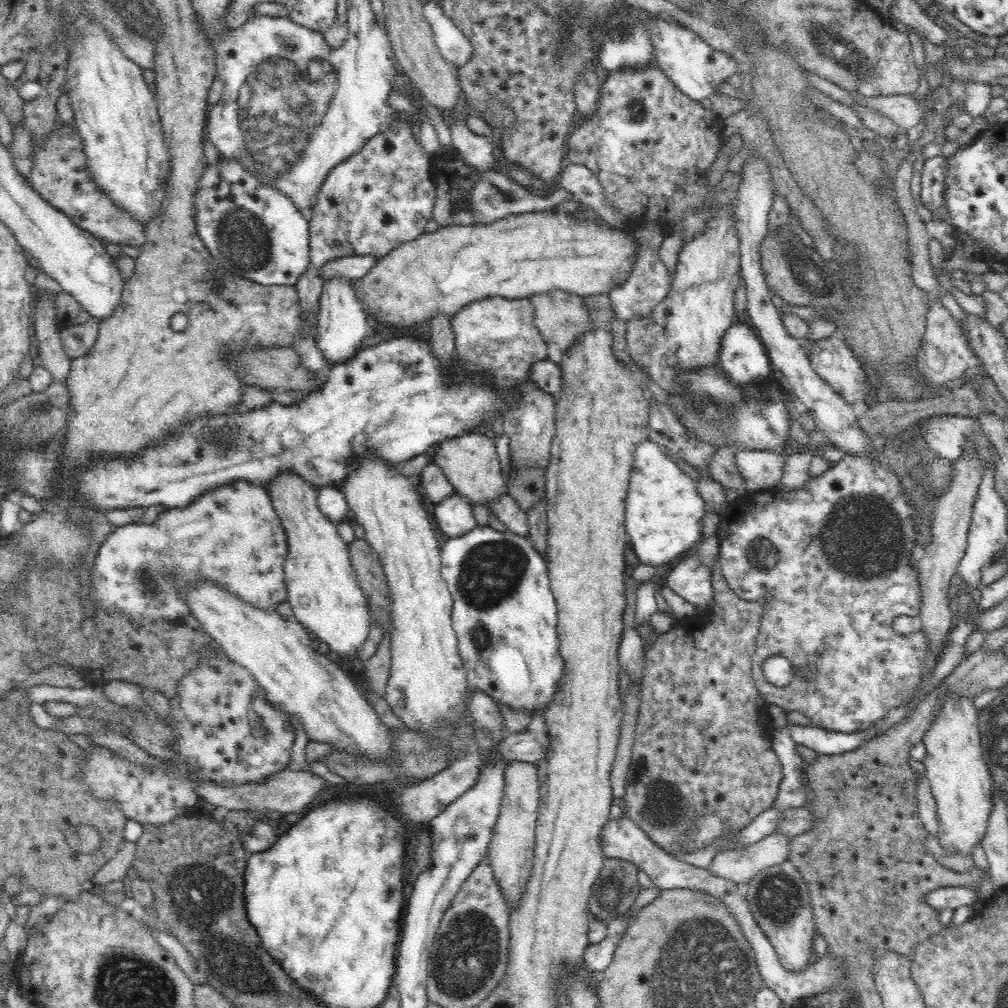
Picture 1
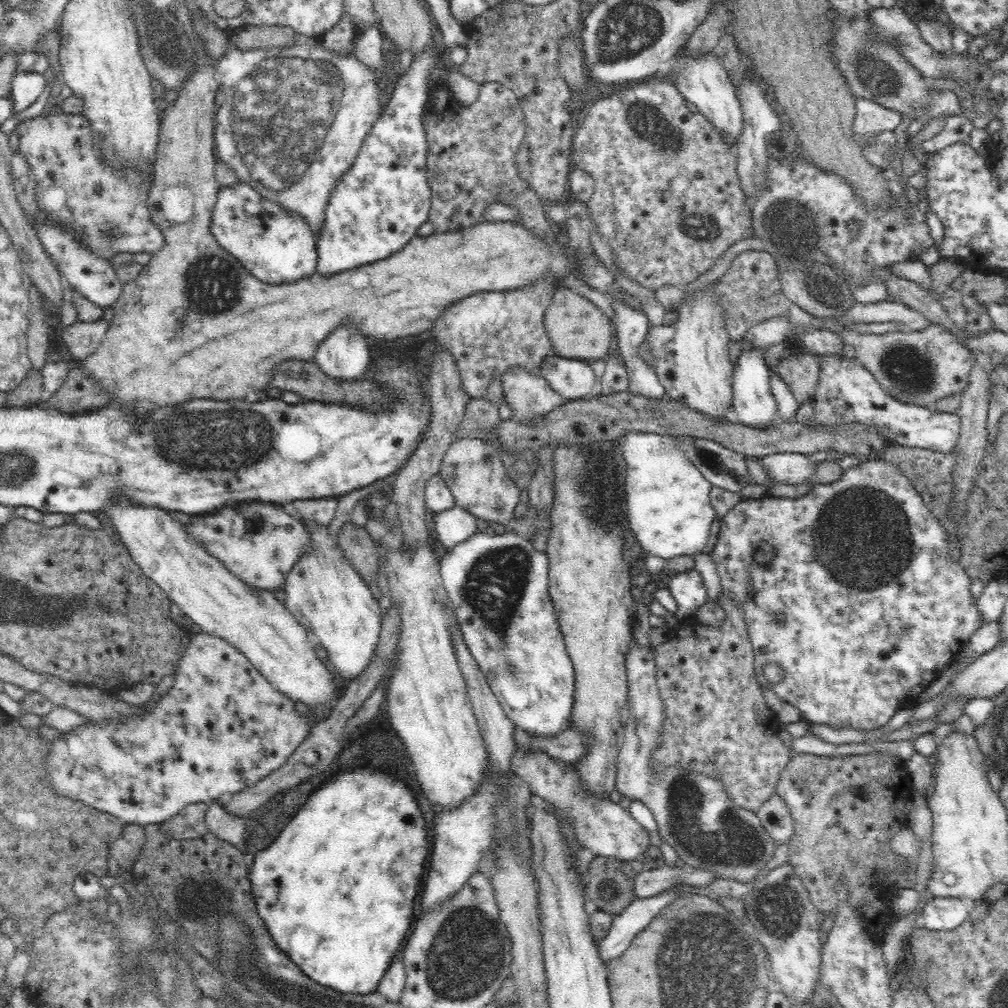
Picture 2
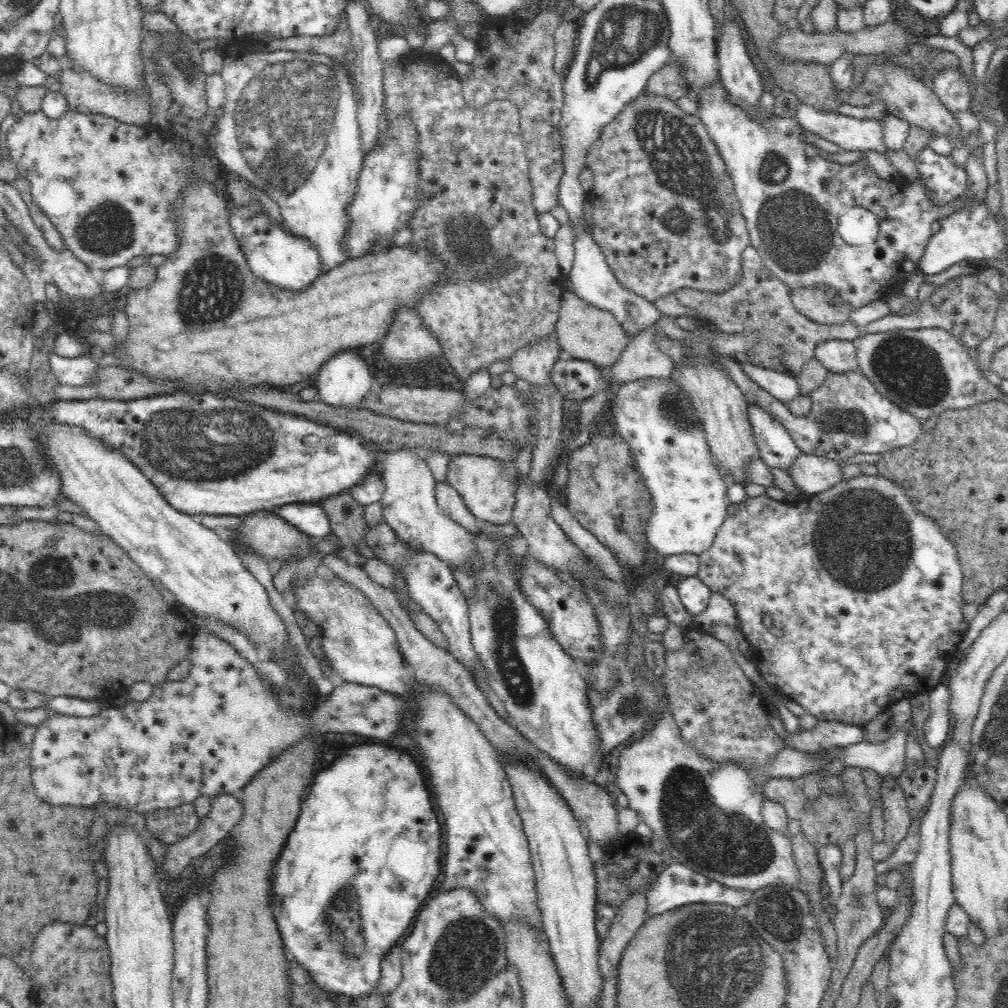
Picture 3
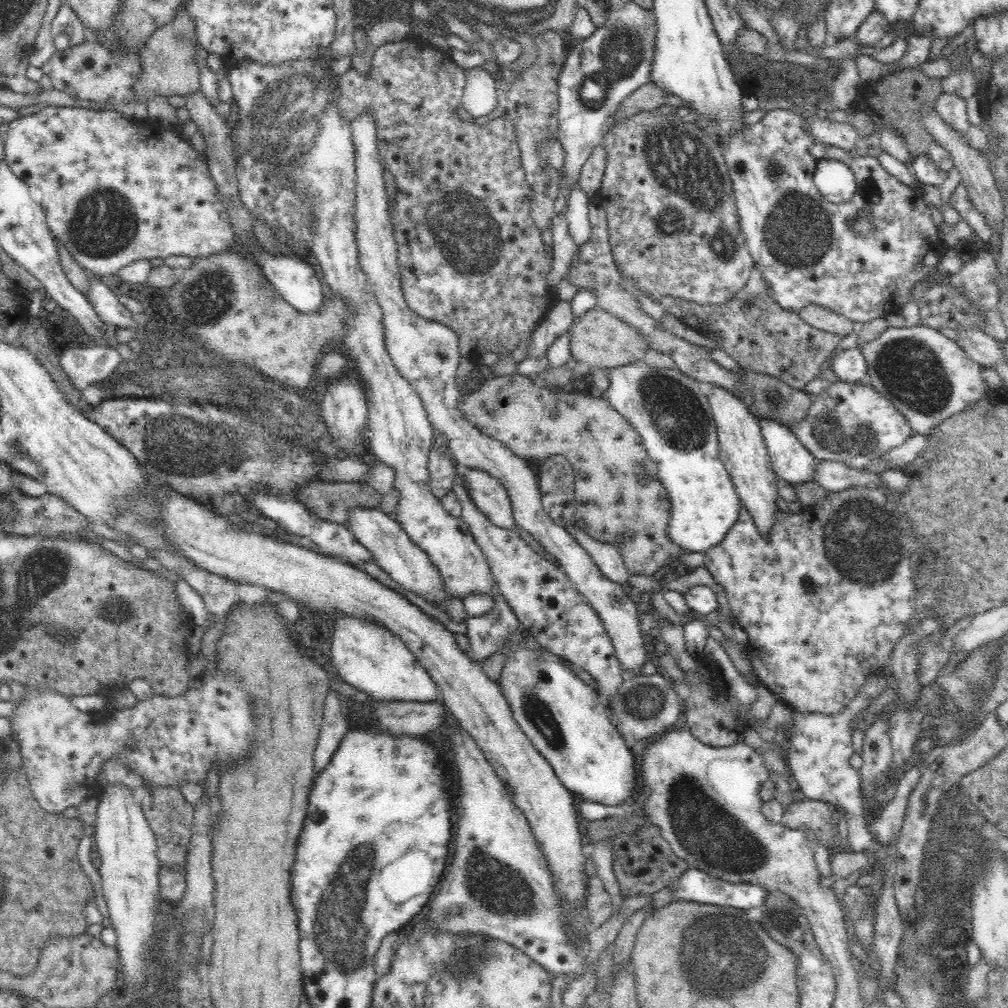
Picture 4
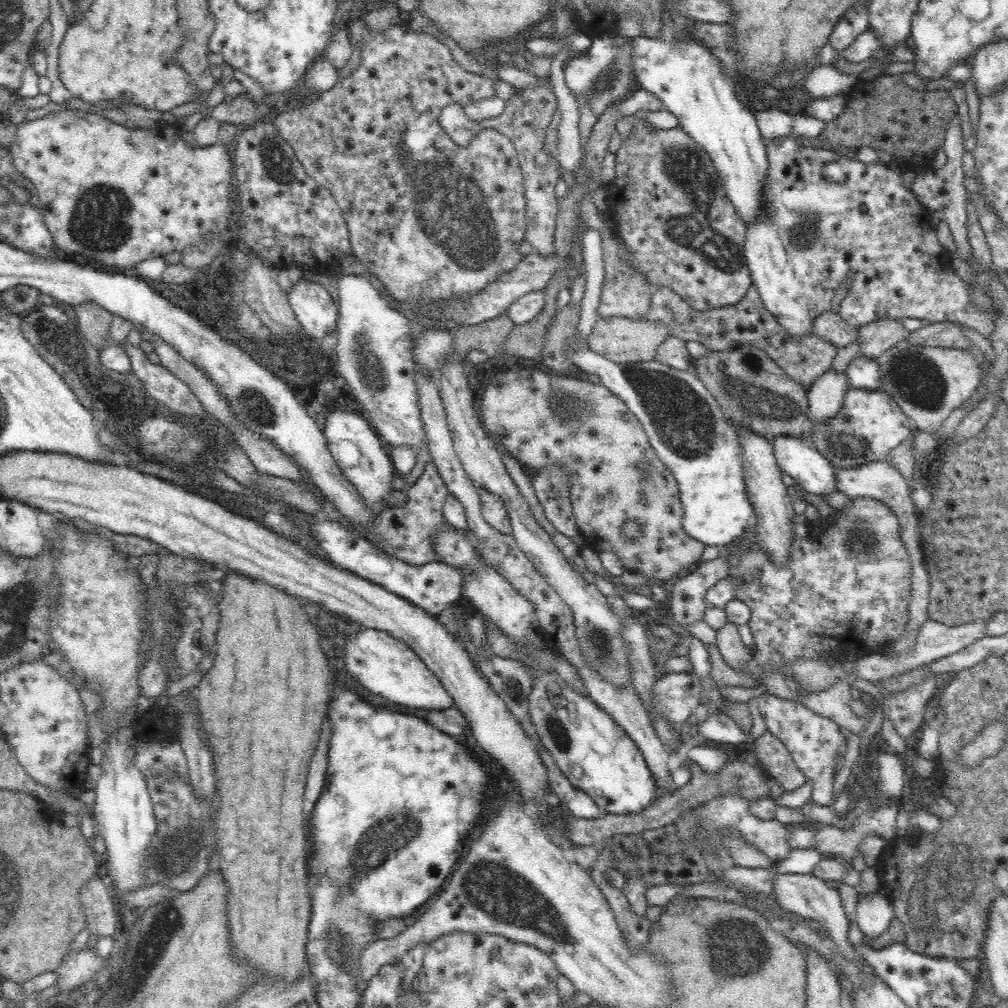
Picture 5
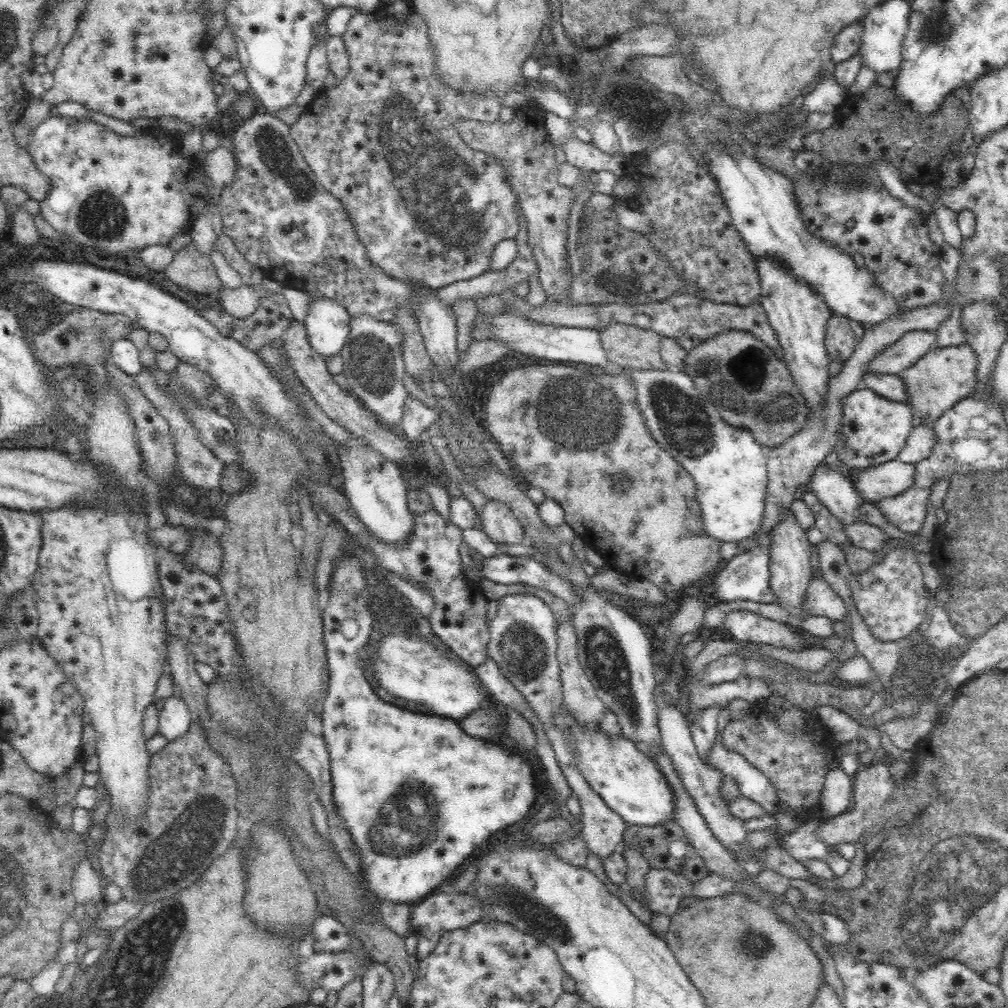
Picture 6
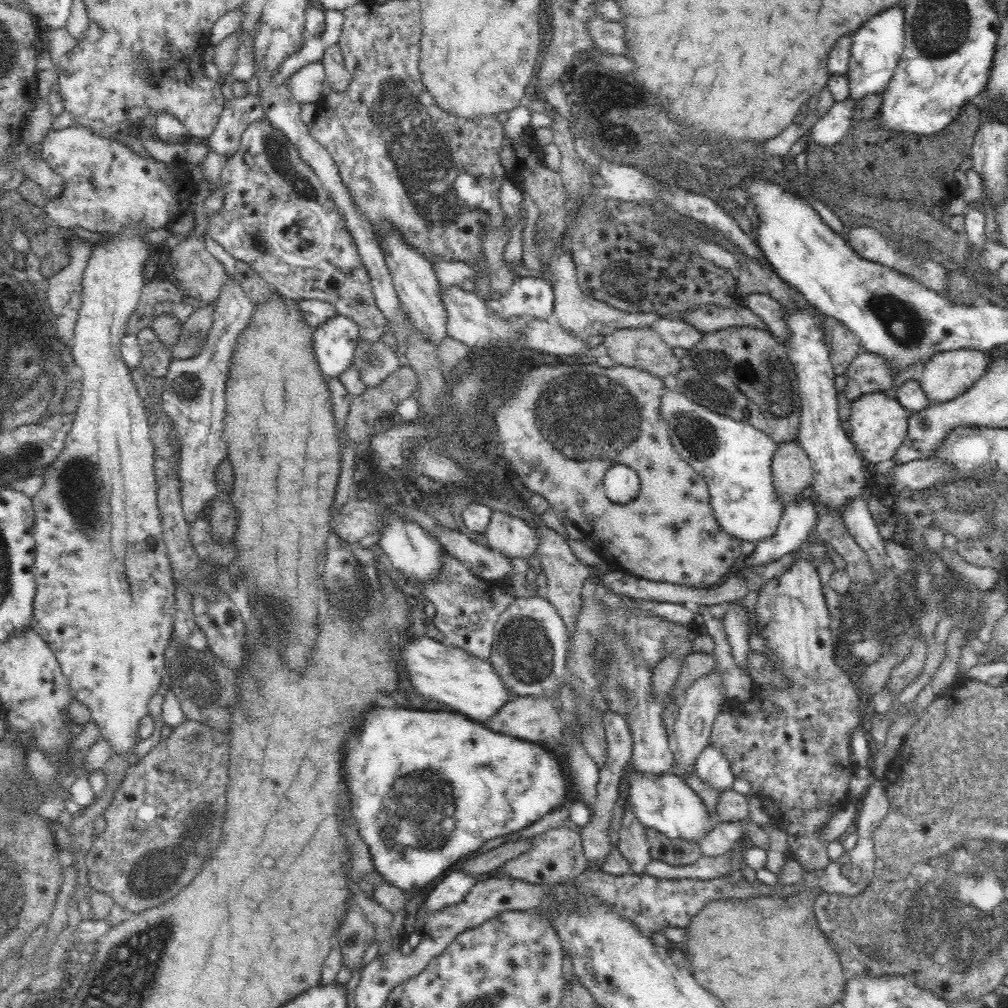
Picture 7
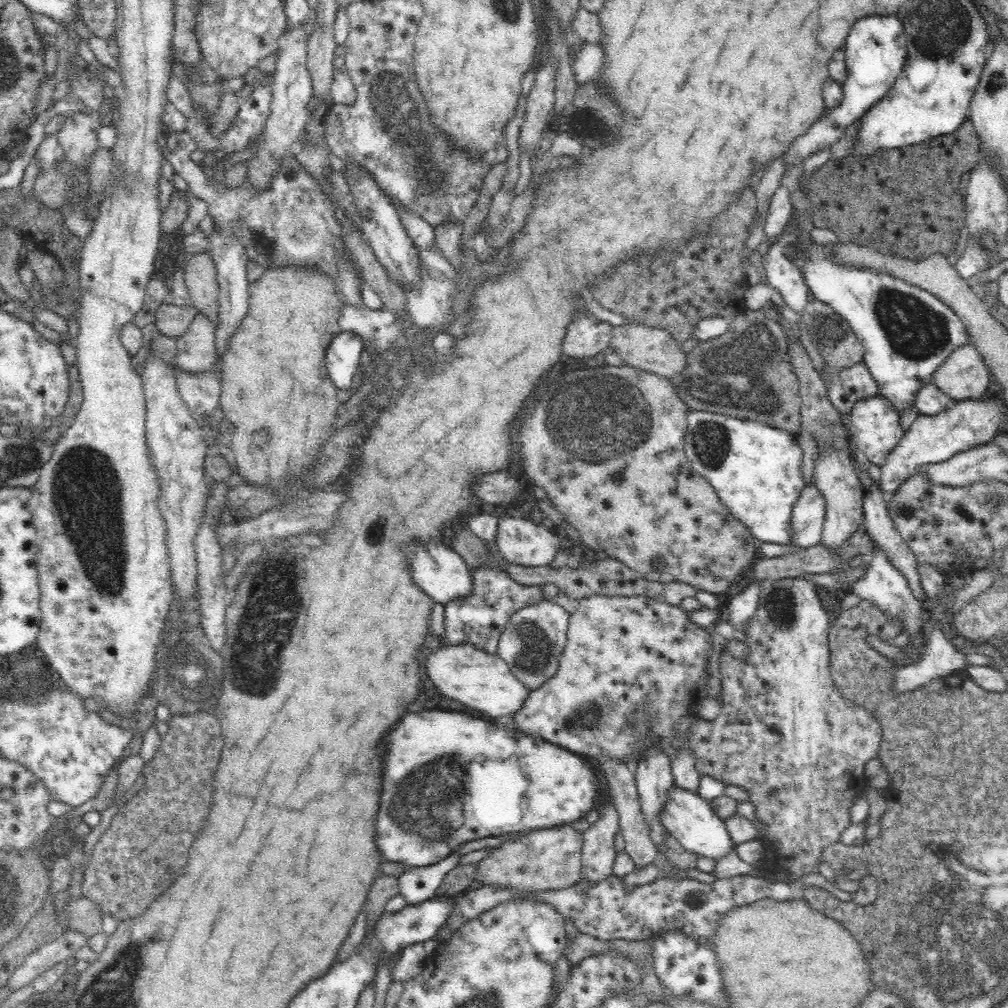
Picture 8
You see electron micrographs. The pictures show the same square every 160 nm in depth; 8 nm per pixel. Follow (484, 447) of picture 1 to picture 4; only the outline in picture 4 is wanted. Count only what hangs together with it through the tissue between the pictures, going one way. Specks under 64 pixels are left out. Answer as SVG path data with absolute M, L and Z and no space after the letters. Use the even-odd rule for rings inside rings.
M468 469L461 474L461 479L478 510L496 526L503 529L516 526L507 490L496 477L488 471Z

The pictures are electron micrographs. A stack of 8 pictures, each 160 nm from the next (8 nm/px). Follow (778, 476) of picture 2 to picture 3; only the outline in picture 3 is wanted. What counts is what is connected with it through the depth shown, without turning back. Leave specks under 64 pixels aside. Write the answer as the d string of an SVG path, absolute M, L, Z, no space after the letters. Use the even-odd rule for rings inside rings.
M800 452L787 472L804 495L814 495L842 481L841 468L836 459Z

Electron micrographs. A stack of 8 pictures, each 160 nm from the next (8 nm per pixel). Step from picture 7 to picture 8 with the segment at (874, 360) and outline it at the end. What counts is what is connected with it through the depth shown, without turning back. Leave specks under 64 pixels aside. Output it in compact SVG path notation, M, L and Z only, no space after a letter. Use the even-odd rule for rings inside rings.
M863 360L841 370L827 365L825 369L822 378L830 402L845 416L850 414L854 405L860 400L879 394L878 383L874 381Z

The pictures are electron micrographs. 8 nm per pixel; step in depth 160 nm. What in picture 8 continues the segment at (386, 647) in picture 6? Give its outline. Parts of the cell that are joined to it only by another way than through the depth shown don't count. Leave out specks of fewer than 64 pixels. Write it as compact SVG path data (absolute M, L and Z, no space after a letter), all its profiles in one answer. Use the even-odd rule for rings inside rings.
M470 643L442 644L436 652L428 656L426 672L444 696L454 698L468 708L476 708L483 718L490 720L516 715L530 692L527 686L514 676L506 661L500 656L489 654Z

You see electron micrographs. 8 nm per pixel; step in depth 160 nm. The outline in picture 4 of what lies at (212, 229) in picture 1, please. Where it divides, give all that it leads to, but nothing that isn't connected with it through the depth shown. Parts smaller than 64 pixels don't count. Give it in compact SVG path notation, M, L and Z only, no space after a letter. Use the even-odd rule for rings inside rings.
M258 241L255 242L257 249L255 252L258 254L258 258L254 260L257 262L257 265L261 269L265 282L268 282L270 286L275 287L278 293L281 294L281 297L292 307L296 308L302 313L316 312L324 300L324 294L320 288L320 278L316 275L316 270L312 266L308 265L308 262L305 262L303 257L295 256L276 256L276 254L270 254L264 250Z

